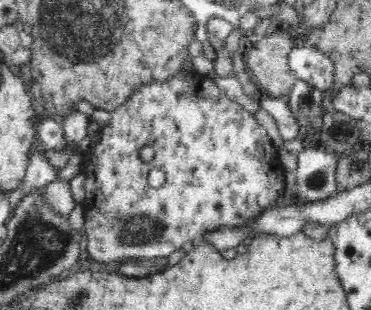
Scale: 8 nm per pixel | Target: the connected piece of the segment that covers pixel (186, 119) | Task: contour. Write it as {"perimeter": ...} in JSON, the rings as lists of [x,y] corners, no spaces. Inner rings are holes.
{"perimeter":[[[191,72],[189,76],[182,76],[176,73],[176,75],[170,76],[170,79],[159,81],[156,84],[148,84],[147,87],[131,96],[131,99],[126,104],[119,105],[111,111],[110,123],[101,126],[98,137],[100,138],[98,143],[84,152],[86,155],[81,172],[84,175],[84,189],[86,193],[85,200],[82,203],[85,219],[83,233],[88,242],[86,251],[91,259],[104,263],[108,267],[115,263],[134,262],[136,259],[168,257],[181,247],[186,247],[200,239],[206,232],[223,227],[245,227],[248,221],[255,219],[266,209],[270,209],[270,205],[284,193],[286,171],[278,157],[278,149],[268,136],[266,128],[252,114],[244,110],[242,106],[229,99],[212,82],[212,79],[198,72]],[[144,146],[150,146],[155,151],[154,158],[148,163],[140,159],[140,149]],[[155,168],[164,171],[166,175],[164,185],[158,188],[152,188],[148,184],[148,173]]]}

